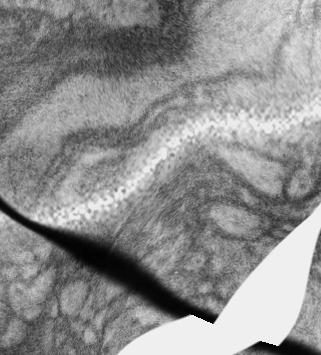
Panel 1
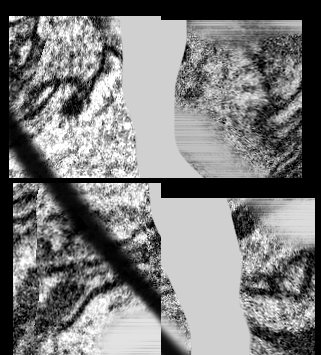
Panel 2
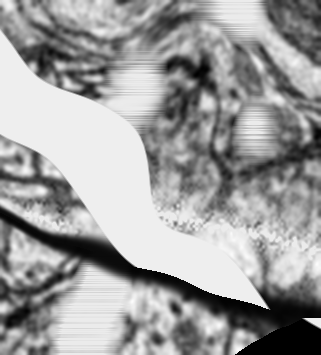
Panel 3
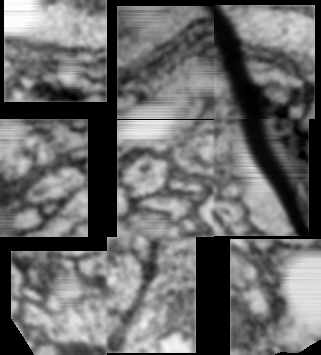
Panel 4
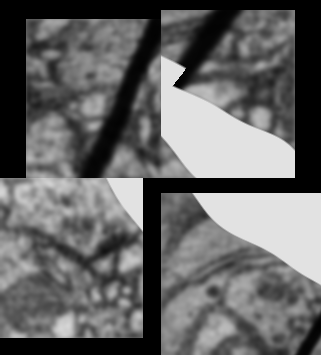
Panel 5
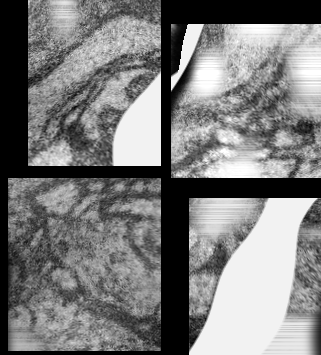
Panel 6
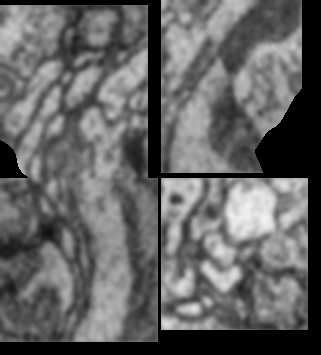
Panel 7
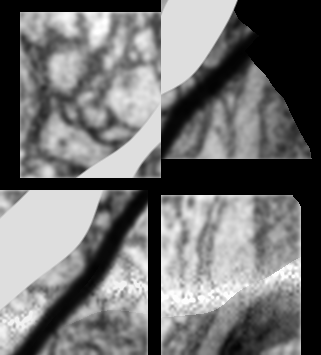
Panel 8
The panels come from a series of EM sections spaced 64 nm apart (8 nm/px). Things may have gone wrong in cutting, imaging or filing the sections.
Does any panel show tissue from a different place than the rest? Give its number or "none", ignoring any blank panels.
2

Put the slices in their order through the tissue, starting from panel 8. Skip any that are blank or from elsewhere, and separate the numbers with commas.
8, 5, 4, 7, 6, 3, 1

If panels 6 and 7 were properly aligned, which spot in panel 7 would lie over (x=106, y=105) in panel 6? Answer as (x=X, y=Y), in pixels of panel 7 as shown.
(x=52, y=270)

